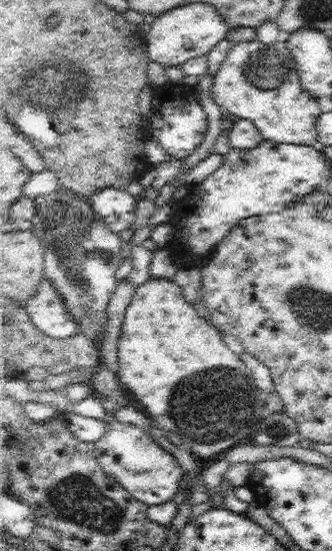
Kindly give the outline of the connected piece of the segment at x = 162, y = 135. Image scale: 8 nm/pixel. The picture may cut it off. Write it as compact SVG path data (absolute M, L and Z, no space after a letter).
M167 82L155 91L153 110L149 121L153 125L153 138L168 152L168 154L181 160L188 160L193 152L208 138L209 115L204 104L198 99L197 86Z

